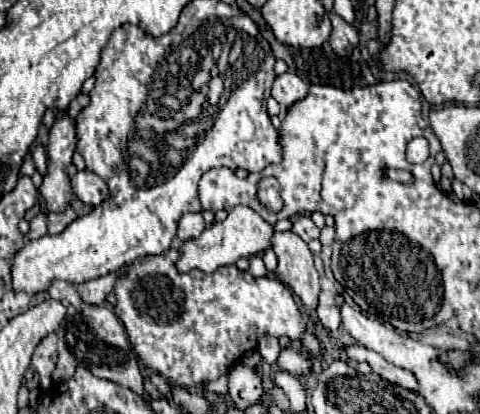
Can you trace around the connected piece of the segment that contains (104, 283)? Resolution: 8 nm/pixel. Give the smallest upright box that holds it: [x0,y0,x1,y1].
[77,272,117,304]

